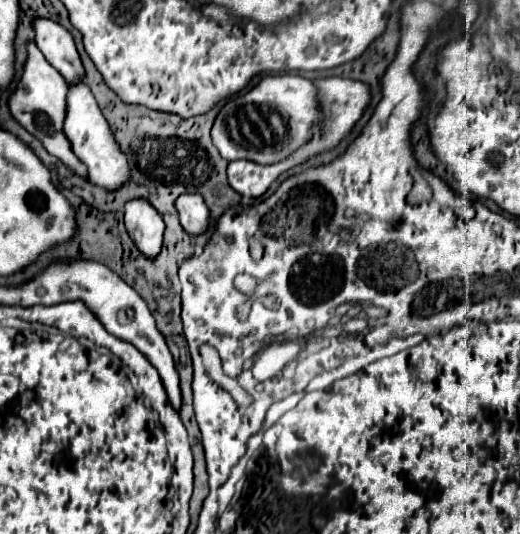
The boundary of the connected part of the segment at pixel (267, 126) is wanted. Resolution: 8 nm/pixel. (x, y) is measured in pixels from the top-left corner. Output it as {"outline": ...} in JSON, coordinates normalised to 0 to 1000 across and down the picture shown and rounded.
{"outline":[[[515,140],[477,174],[450,178],[431,193],[408,234],[408,268],[438,301],[538,301],[592,264],[596,234],[612,215],[615,197],[596,148],[577,140]]]}

